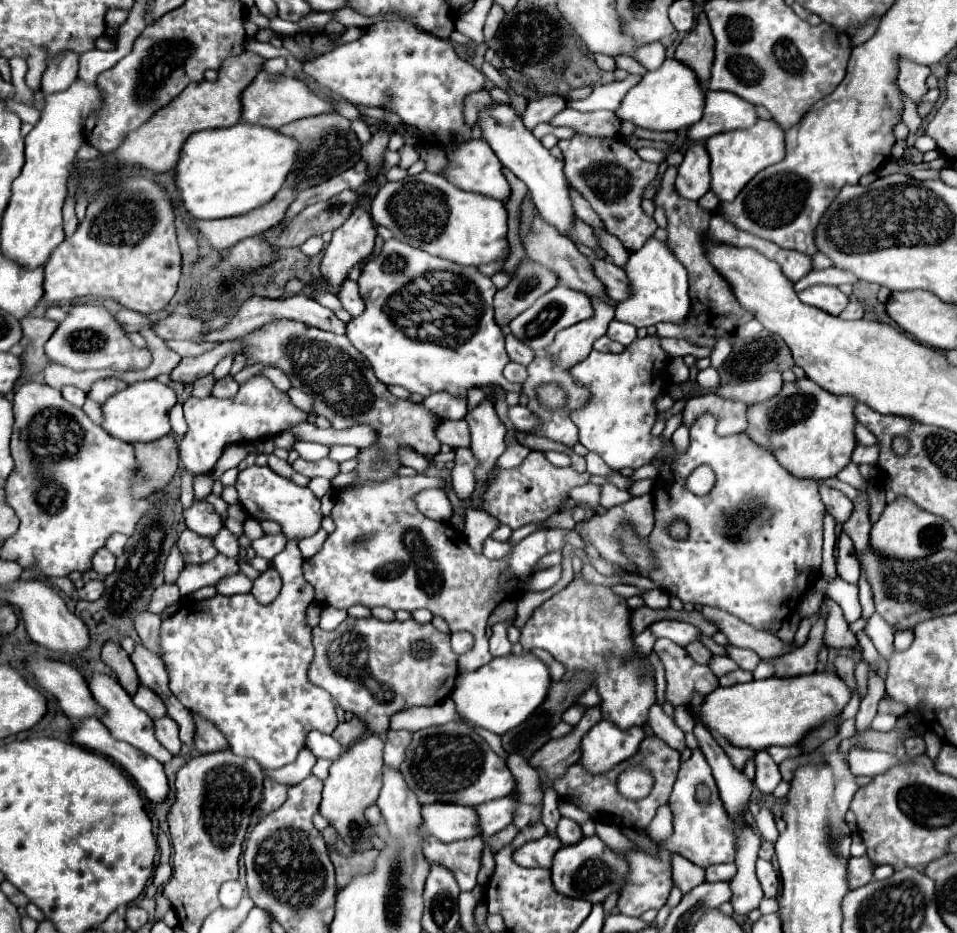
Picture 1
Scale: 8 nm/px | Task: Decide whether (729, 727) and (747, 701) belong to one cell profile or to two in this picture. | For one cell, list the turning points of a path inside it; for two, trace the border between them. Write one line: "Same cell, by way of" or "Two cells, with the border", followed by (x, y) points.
Same cell, by way of (739, 716)

